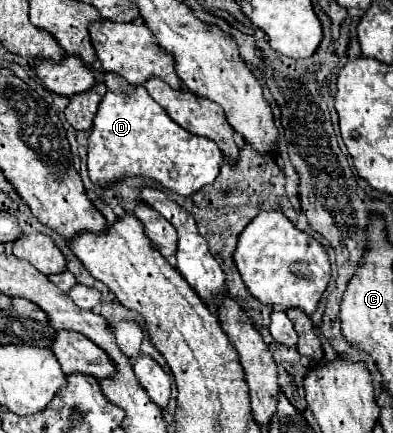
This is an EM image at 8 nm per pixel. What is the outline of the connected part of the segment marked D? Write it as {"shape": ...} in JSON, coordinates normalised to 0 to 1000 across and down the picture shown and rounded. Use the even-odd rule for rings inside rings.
{"shape":[[[267,169],[262,192],[272,215],[237,275],[221,353],[237,427],[277,436],[323,409],[369,409],[410,423],[430,441],[486,455],[557,404],[567,376],[557,339],[522,316],[461,298],[425,270],[420,252],[384,229],[369,201],[344,206],[288,169]]]}

